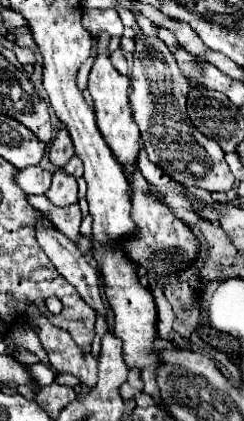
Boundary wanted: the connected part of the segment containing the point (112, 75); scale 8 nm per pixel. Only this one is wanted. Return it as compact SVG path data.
M100 33L98 35L98 57L96 57L96 61L92 65L92 71L90 71L88 89L90 89L90 95L94 99L98 131L102 133L104 141L112 149L116 161L122 167L130 167L130 165L136 165L136 159L138 159L138 153L140 153L140 131L138 131L138 125L132 119L130 105L128 105L128 85L130 85L130 79L120 75L112 67L110 55L108 55L108 43L110 43L110 35L108 33Z

